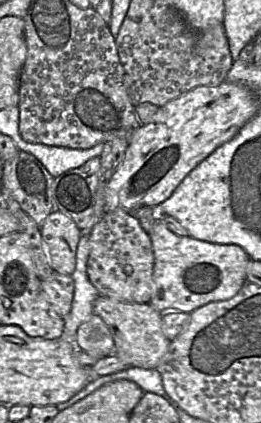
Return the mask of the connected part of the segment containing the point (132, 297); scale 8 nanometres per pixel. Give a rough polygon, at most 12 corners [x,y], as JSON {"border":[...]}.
{"border":[[108,211],[89,236],[87,275],[100,295],[148,303],[150,235]]}

